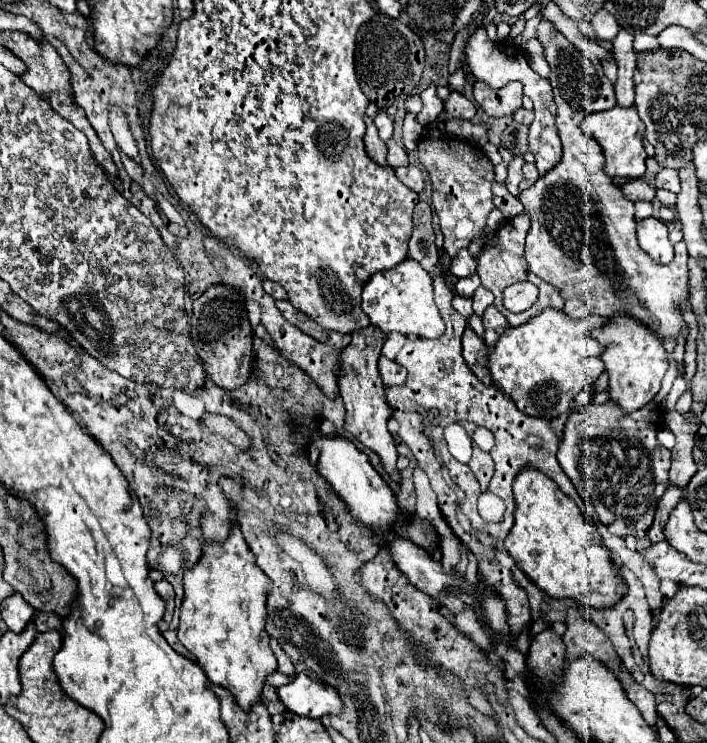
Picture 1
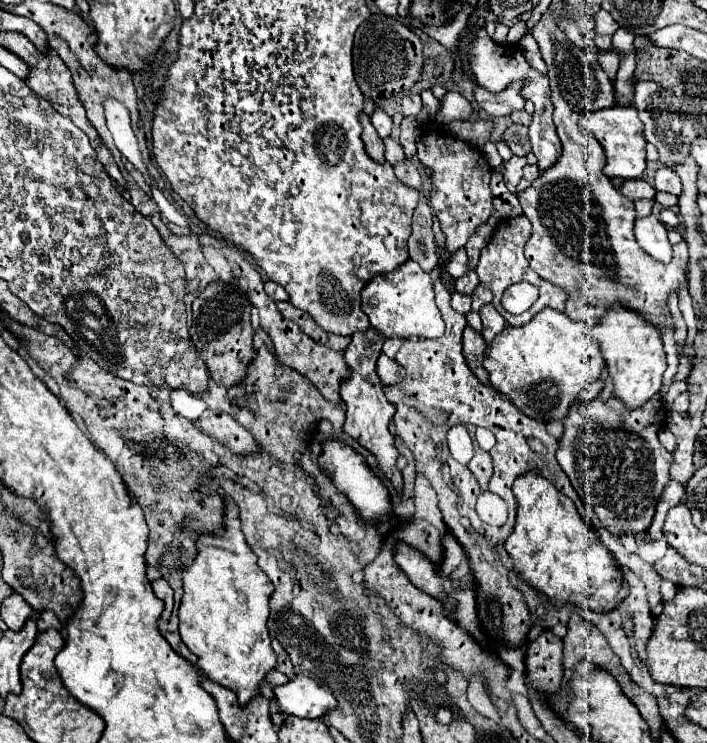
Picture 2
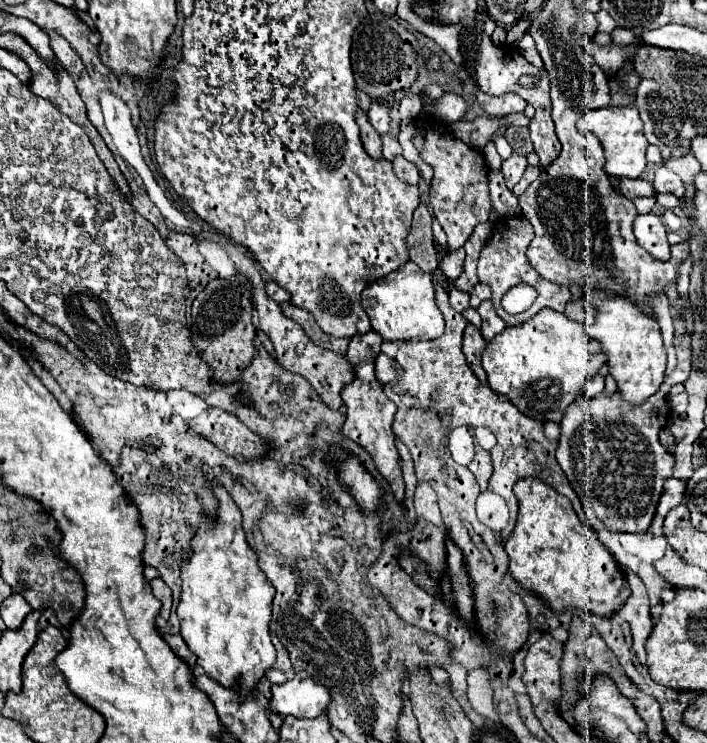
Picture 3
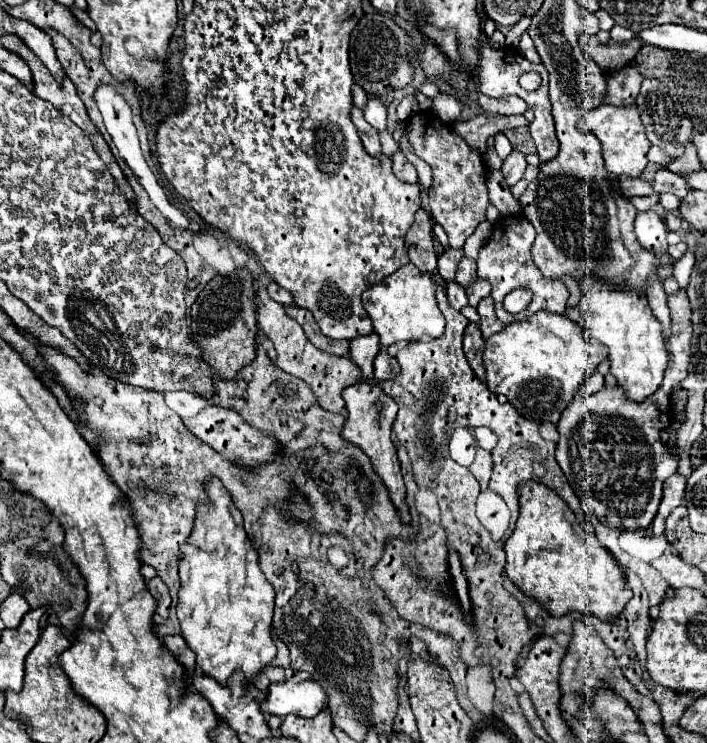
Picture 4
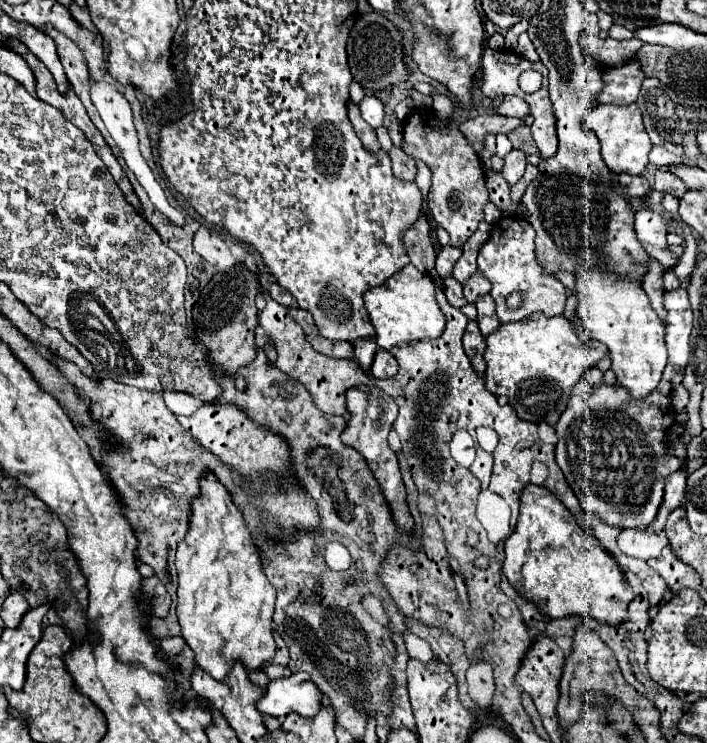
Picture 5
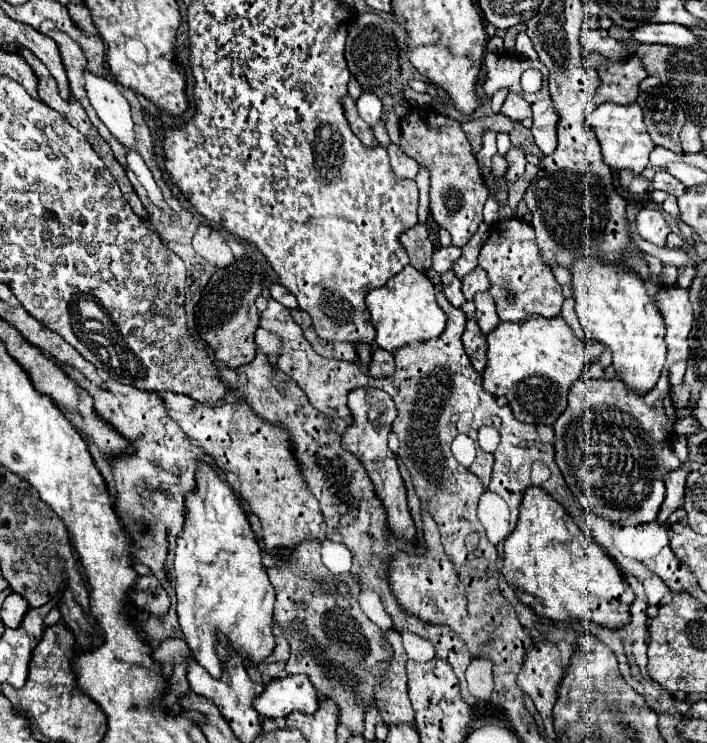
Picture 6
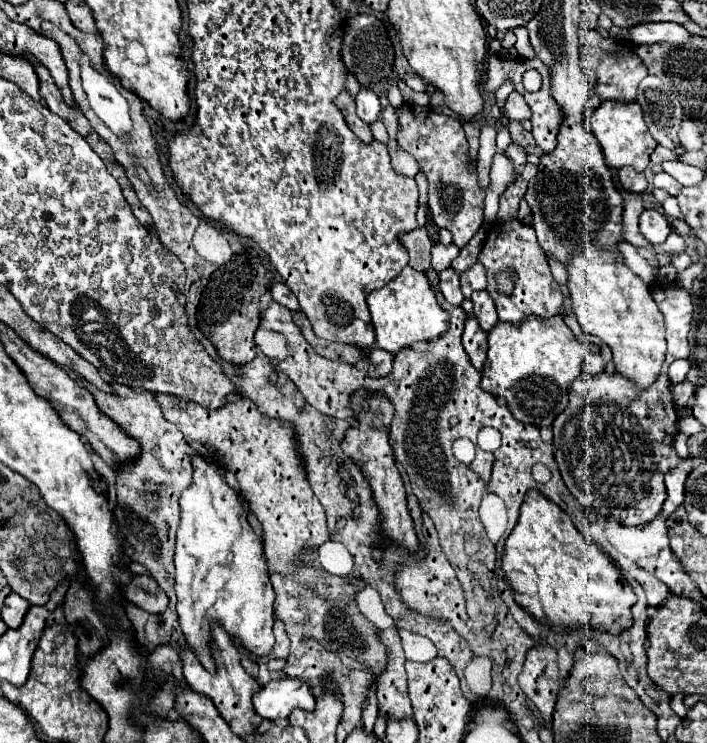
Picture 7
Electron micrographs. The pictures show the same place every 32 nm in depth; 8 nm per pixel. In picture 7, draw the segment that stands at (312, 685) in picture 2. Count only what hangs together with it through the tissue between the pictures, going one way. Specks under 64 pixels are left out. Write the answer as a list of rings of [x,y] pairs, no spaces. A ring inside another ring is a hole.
[[[274,678],[268,684],[260,686],[256,696],[252,696],[252,704],[256,714],[276,722],[276,720],[288,720],[294,708],[312,712],[312,708],[316,706],[316,700],[308,684],[304,684],[302,680]]]

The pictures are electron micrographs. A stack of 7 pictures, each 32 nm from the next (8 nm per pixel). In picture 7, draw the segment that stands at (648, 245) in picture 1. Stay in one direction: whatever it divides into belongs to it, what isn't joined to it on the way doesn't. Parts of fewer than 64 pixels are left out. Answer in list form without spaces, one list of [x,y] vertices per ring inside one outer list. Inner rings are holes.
[[[644,210],[640,216],[640,234],[646,240],[666,240],[672,232],[666,216],[658,210]]]

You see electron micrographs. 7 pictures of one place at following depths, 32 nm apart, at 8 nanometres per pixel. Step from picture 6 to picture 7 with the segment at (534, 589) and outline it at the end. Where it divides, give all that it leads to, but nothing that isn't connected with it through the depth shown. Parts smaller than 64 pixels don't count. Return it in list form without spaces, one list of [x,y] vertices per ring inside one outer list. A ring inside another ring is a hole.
[[[536,490],[528,492],[518,524],[506,540],[502,570],[514,600],[540,624],[550,622],[554,632],[586,626],[618,636],[632,626],[630,608],[636,594],[630,584],[620,582],[620,572],[610,558],[580,534],[560,506],[544,500]]]

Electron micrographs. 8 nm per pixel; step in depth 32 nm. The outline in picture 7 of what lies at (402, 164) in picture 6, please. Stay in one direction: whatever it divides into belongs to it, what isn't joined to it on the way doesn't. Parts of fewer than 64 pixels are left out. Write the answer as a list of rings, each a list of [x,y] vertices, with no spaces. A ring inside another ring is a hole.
[[[388,138],[386,146],[388,146],[390,158],[392,158],[392,166],[396,168],[396,172],[414,178],[414,176],[418,174],[418,162],[414,160],[414,156],[412,156],[410,152],[404,152],[404,150],[396,144],[396,140],[392,140],[392,138]]]

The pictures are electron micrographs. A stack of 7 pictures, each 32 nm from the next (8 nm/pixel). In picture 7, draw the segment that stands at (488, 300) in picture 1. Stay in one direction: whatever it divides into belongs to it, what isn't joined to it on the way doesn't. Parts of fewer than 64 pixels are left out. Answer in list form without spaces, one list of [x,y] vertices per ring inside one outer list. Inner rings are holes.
[[[480,262],[472,264],[470,270],[462,272],[460,274],[460,286],[462,286],[462,294],[466,298],[472,296],[472,292],[476,290],[484,290],[486,288],[486,272],[484,272],[484,266]]]

